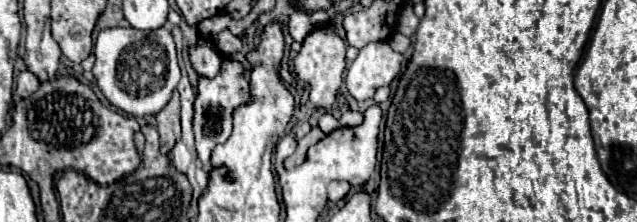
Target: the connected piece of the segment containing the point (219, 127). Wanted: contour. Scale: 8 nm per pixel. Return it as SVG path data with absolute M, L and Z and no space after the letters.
M230 58L222 60L222 70L216 78L200 78L198 80L198 96L194 102L194 138L196 138L196 150L204 164L204 170L210 172L210 154L216 144L222 144L232 134L232 112L240 104L246 104L250 100L248 94L248 78L242 76L244 68L240 62L234 62Z

